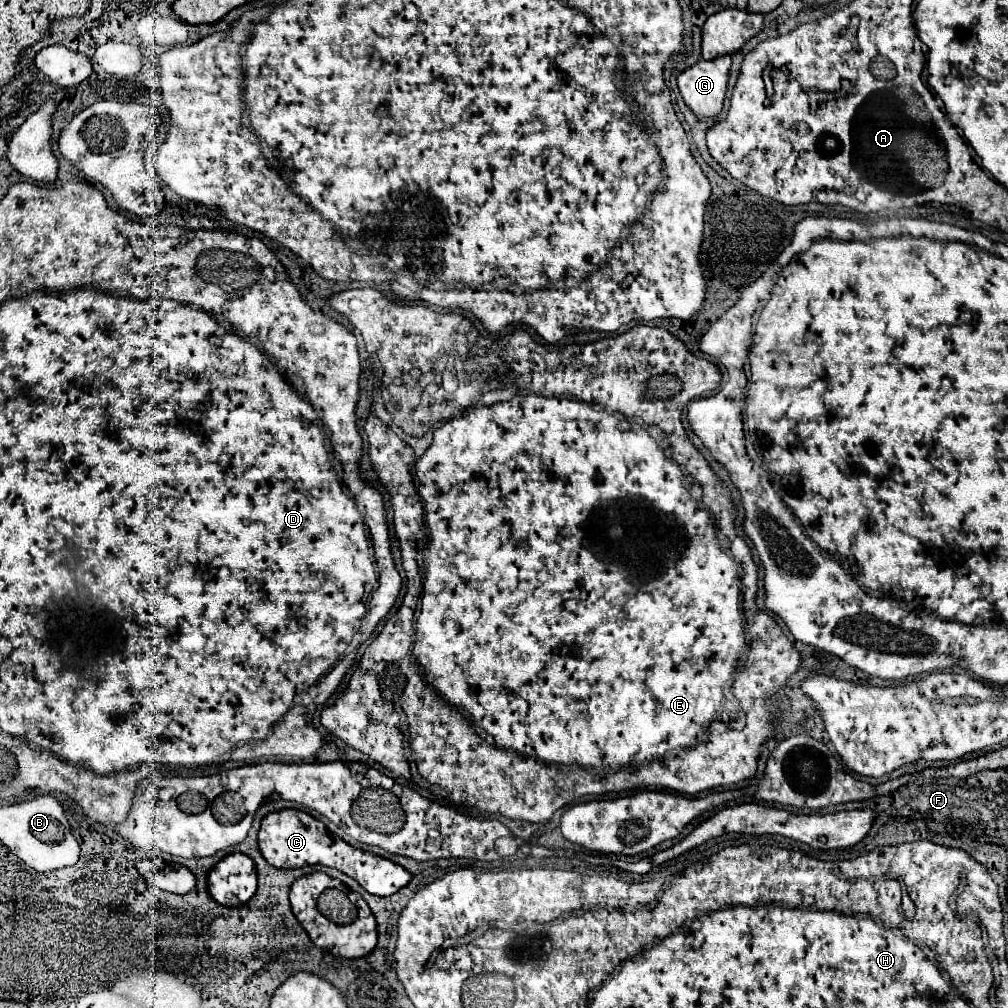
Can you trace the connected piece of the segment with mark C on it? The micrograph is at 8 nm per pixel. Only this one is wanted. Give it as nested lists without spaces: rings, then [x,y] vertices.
[[[285,808],[285,810],[267,814],[261,822],[257,840],[259,840],[259,850],[263,858],[275,868],[301,868],[305,864],[331,866],[351,876],[353,880],[357,880],[369,894],[375,894],[375,896],[391,896],[403,886],[407,886],[411,880],[411,874],[403,866],[387,858],[381,858],[373,852],[363,852],[359,848],[353,848],[351,844],[333,836],[323,826],[323,822],[315,820],[311,814],[303,810]]]

